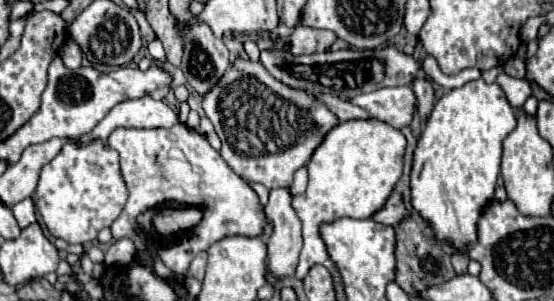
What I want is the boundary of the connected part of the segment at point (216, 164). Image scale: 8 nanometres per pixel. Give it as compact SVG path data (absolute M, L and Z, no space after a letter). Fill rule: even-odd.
M176 123L170 129L116 129L108 137L108 145L120 153L122 177L130 191L122 215L110 227L114 239L130 237L138 249L142 249L144 237L138 231L136 217L148 209L172 203L208 209L208 217L204 217L188 237L158 249L158 257L174 275L186 277L192 259L224 237L260 235L260 229L264 227L264 215L260 213L262 205L256 193L226 165L226 161L210 147L204 135L188 129L182 123Z

